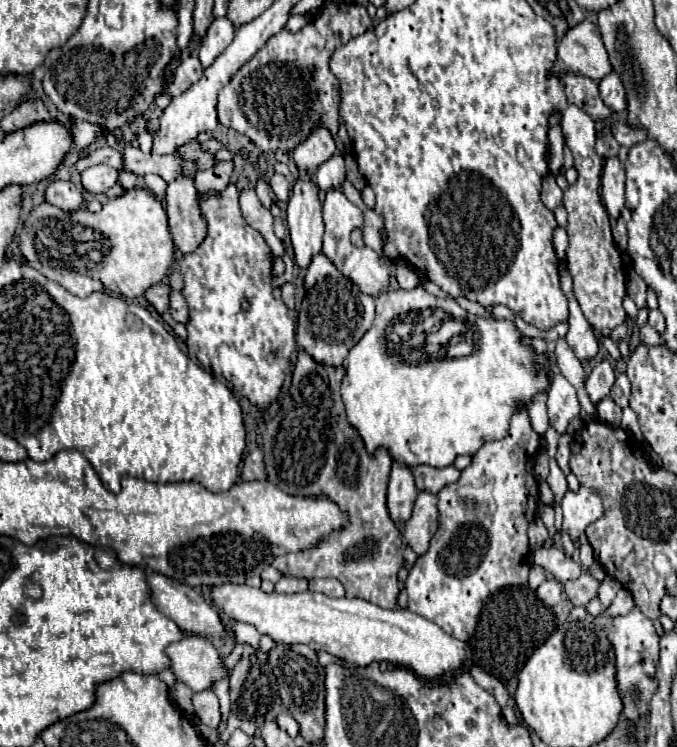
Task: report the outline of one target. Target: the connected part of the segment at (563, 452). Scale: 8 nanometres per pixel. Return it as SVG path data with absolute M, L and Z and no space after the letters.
M562 434L562 436L560 436L560 442L558 442L556 460L558 460L558 464L560 464L560 468L562 468L564 474L570 472L570 468L568 468L568 458L570 458L570 436L568 436L568 434Z

